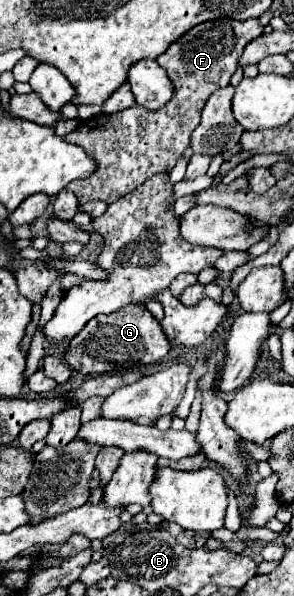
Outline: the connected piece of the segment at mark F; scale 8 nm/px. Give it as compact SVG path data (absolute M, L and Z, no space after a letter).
M219 17L195 25L179 41L171 43L169 49L157 57L157 63L165 67L167 77L175 87L171 101L165 103L161 111L147 111L145 107L139 107L139 103L133 103L129 109L113 115L103 113L93 119L79 121L79 127L67 133L63 139L83 147L85 153L97 163L97 169L83 181L71 181L65 189L75 193L81 205L93 199L113 203L121 195L127 195L137 185L147 181L151 175L169 173L181 153L189 147L189 137L199 125L201 109L207 97L215 89L229 85L245 45L261 33L263 27L257 19L235 21Z

